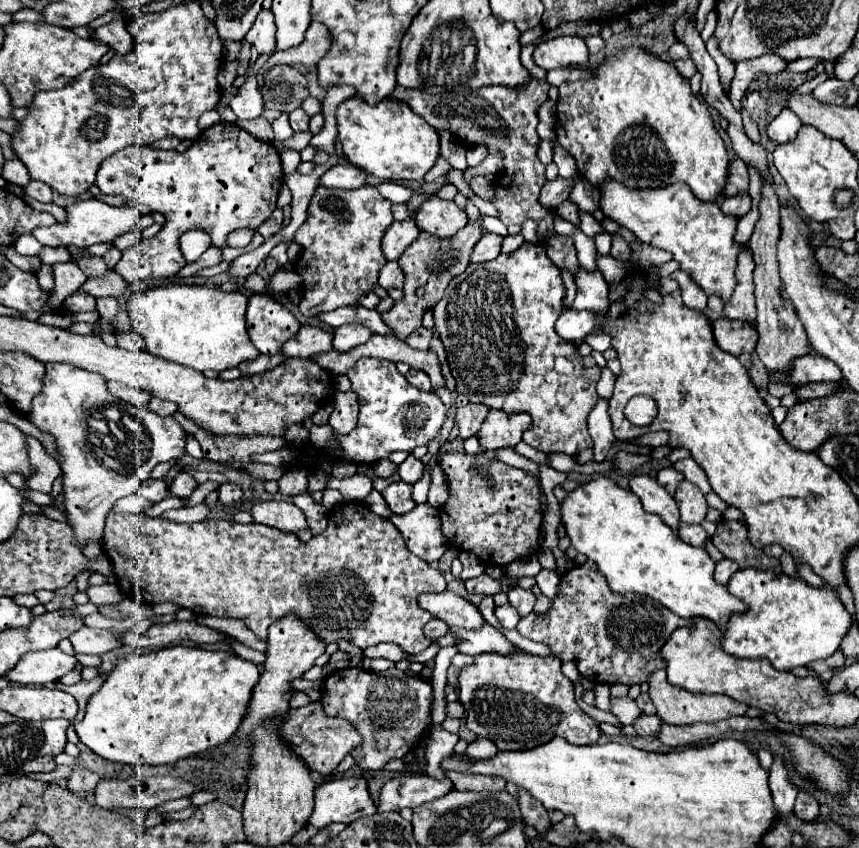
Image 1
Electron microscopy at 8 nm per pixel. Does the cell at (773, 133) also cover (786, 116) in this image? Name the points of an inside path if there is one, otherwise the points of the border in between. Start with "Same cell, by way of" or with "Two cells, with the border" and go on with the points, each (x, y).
Same cell, by way of (782, 126)

